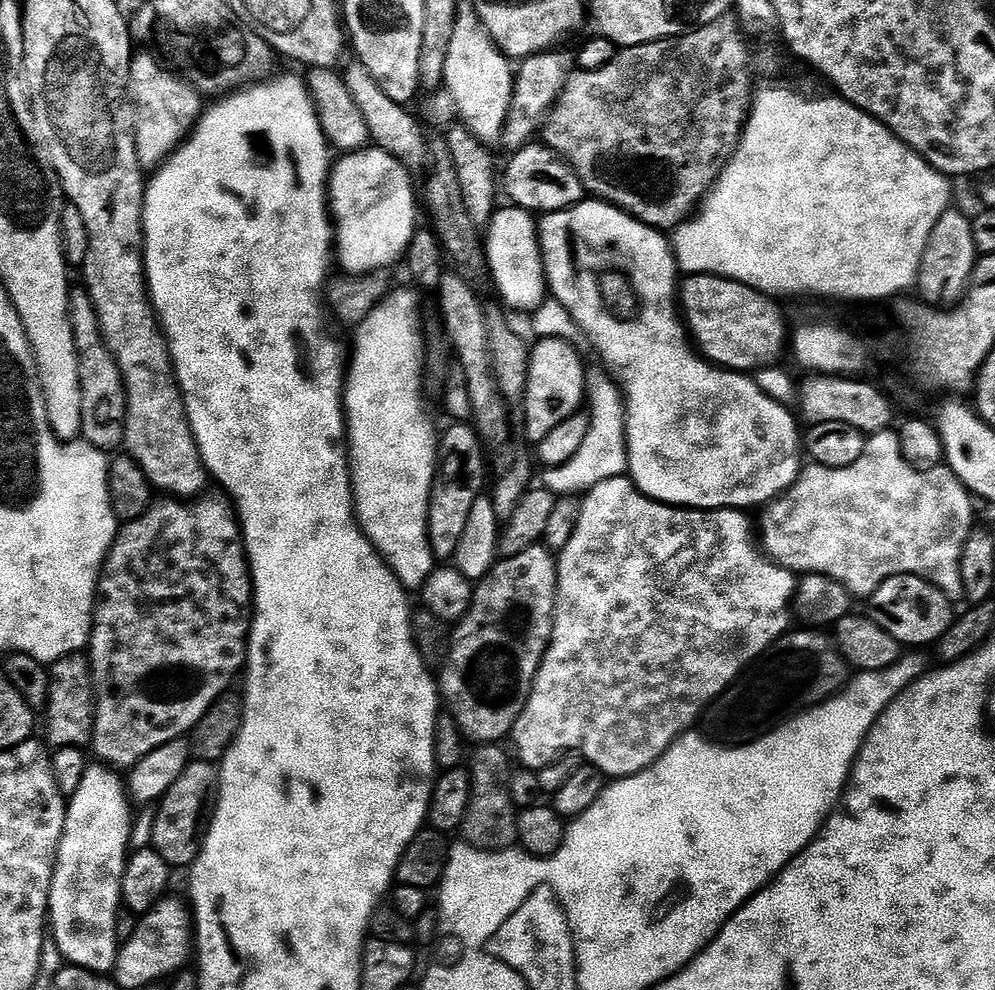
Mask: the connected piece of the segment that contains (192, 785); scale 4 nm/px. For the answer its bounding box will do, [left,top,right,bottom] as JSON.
[150,759,220,869]

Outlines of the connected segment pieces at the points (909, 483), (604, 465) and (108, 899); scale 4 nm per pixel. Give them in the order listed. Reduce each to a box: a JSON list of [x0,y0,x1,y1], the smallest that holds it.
[[758,430,974,598],[543,371,628,494],[48,762,132,974]]

